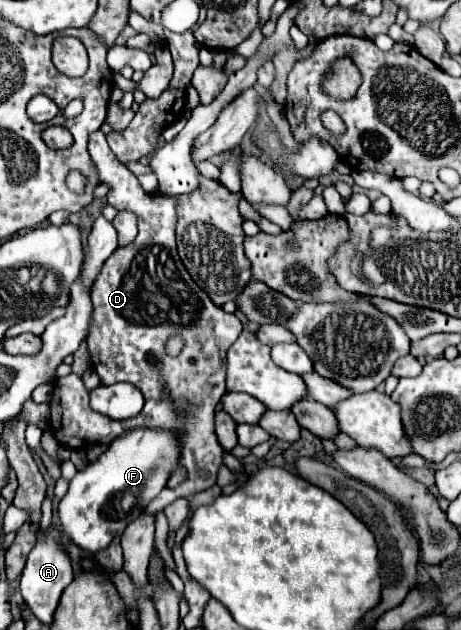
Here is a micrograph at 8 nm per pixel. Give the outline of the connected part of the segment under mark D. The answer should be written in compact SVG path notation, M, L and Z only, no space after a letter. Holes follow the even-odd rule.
M102 131L90 135L88 153L98 167L100 181L110 185L108 205L128 209L138 217L136 239L108 257L92 287L94 311L86 337L88 351L102 383L132 383L142 391L146 403L140 415L122 421L100 413L64 413L64 405L56 403L60 405L62 419L52 419L52 433L60 445L82 449L94 443L110 443L138 425L178 431L182 443L180 461L188 469L188 479L172 491L164 489L146 509L154 513L162 511L174 499L210 489L216 483L224 449L214 433L214 413L226 391L226 351L238 339L242 323L236 315L228 315L222 307L216 307L182 267L176 251L176 199L144 195L138 179L116 159ZM178 327L184 327L186 347L182 355L170 357L164 353L164 343L170 335L178 333Z

